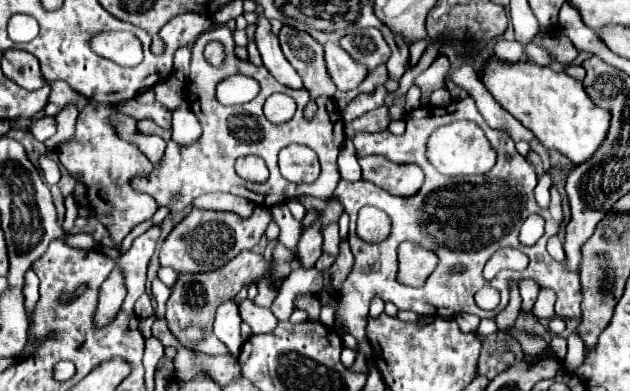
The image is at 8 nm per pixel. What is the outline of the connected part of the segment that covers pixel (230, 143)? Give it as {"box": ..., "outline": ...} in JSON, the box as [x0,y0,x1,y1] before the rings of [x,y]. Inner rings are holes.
{"box":[131,24,345,212],"outline":[[[219,24],[212,28],[209,28],[207,32],[203,32],[199,38],[194,42],[191,48],[191,61],[190,61],[190,73],[187,78],[187,98],[189,98],[189,104],[193,108],[193,112],[199,116],[199,122],[203,124],[203,136],[199,138],[199,142],[195,146],[187,146],[187,148],[181,148],[177,146],[173,140],[167,144],[165,148],[165,154],[159,162],[159,166],[153,164],[151,172],[143,174],[143,176],[135,176],[131,180],[131,186],[139,192],[147,192],[151,194],[159,206],[163,204],[169,204],[171,202],[171,194],[173,192],[179,192],[181,196],[177,200],[171,202],[171,210],[173,212],[179,212],[183,210],[187,204],[191,204],[199,194],[205,194],[205,192],[229,192],[229,194],[235,194],[235,196],[241,196],[241,198],[247,198],[251,202],[255,202],[257,206],[273,206],[273,204],[281,204],[281,202],[287,202],[291,198],[297,198],[297,196],[315,196],[315,198],[331,198],[331,192],[335,190],[337,182],[339,182],[339,170],[337,170],[337,154],[339,154],[339,148],[345,140],[345,134],[343,134],[343,120],[339,116],[339,110],[335,108],[333,100],[327,98],[327,96],[321,96],[317,98],[317,114],[311,122],[307,122],[303,118],[303,108],[309,100],[309,92],[307,90],[289,90],[285,86],[281,86],[265,66],[253,66],[251,62],[241,62],[233,56],[233,42],[227,40],[231,38],[231,30],[227,24]],[[209,42],[221,42],[223,48],[225,48],[225,62],[223,62],[223,68],[215,68],[207,62],[203,50]],[[233,74],[245,74],[245,76],[251,76],[253,80],[259,82],[261,86],[261,92],[257,94],[257,98],[253,98],[251,102],[247,104],[241,104],[241,106],[221,106],[217,100],[215,100],[215,86],[221,78],[227,78],[227,76],[233,76]],[[273,92],[283,92],[283,94],[289,94],[295,102],[297,102],[297,112],[295,116],[285,122],[285,124],[271,124],[265,114],[263,114],[263,102],[265,98],[269,98]],[[289,144],[305,144],[309,146],[311,150],[317,152],[319,156],[319,164],[321,164],[321,174],[319,178],[313,182],[313,184],[291,184],[287,182],[281,172],[279,172],[279,166],[277,166],[277,154],[281,148],[289,146]],[[245,154],[255,154],[255,156],[261,156],[269,168],[269,180],[267,182],[261,182],[261,184],[253,184],[253,182],[247,182],[243,180],[241,176],[237,176],[233,164],[239,156],[245,156]]]}

